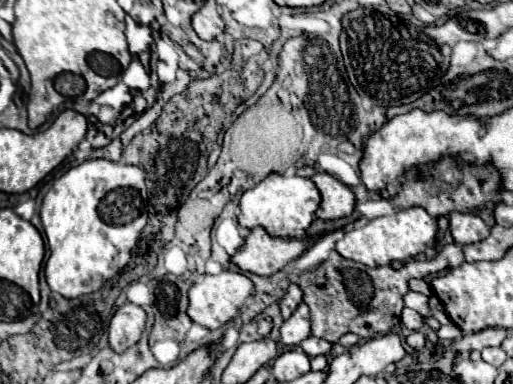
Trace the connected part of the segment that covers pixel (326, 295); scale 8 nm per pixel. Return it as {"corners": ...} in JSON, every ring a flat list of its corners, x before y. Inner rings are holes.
{"corners":[[447,244,431,260,409,260,403,268,393,270,391,266,367,268,365,264,343,258,337,250,319,264,315,270,303,272,299,282,303,290,303,302,311,312,311,334,315,338,325,338,329,342,339,342,343,334,357,334,359,338,371,338,375,334,389,334,393,326,401,322,403,296,409,292,411,278,427,278,447,268,463,264,461,246],[365,272,371,278,373,288,365,288]]}

